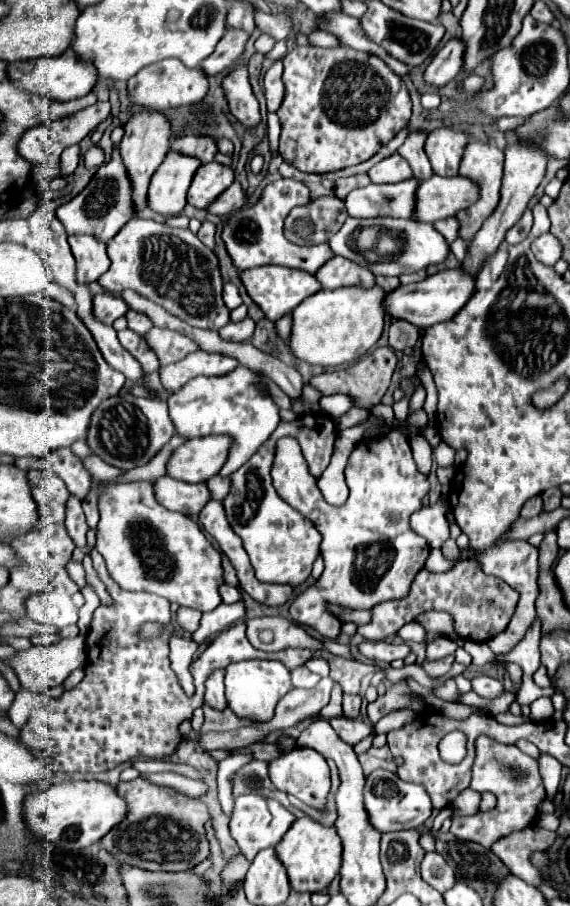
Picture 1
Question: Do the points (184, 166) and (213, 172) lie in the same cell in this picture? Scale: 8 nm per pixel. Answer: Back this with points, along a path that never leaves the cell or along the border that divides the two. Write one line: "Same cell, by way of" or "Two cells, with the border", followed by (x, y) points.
Two cells, with the border (188, 206), (188, 202), (186, 201), (187, 192), (190, 188), (193, 176), (195, 175), (197, 168), (199, 168), (199, 166), (201, 166), (202, 163)

